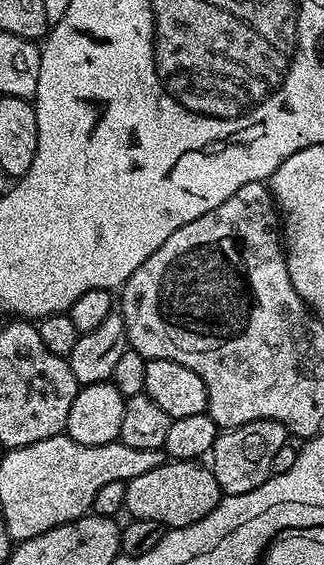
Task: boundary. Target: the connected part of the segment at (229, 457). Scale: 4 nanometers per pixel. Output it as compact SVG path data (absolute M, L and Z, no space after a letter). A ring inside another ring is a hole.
M254 421L236 429L224 429L215 438L209 454L209 468L226 496L245 495L273 476L273 455L288 444L287 428L276 421Z

